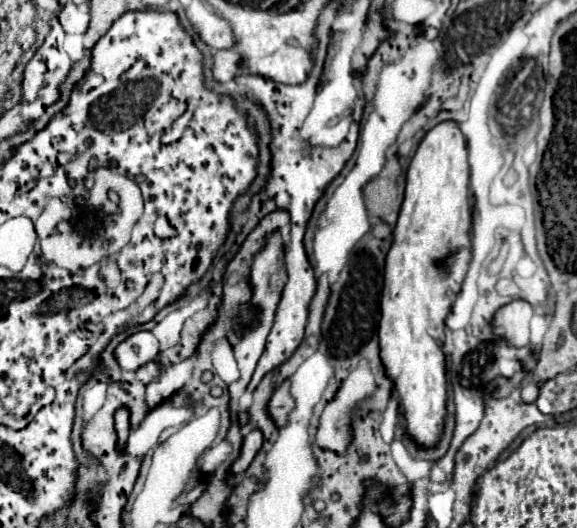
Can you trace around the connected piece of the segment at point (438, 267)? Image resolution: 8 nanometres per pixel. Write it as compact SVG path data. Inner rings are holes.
M444 121L432 127L418 145L416 155L406 171L406 193L394 227L392 247L386 257L384 289L382 289L382 319L380 319L380 349L386 373L394 381L404 409L408 435L422 447L434 447L444 429L446 415L446 373L444 373L444 321L464 283L468 263L472 259L470 227L474 197L468 189L468 149L460 127L454 121Z

